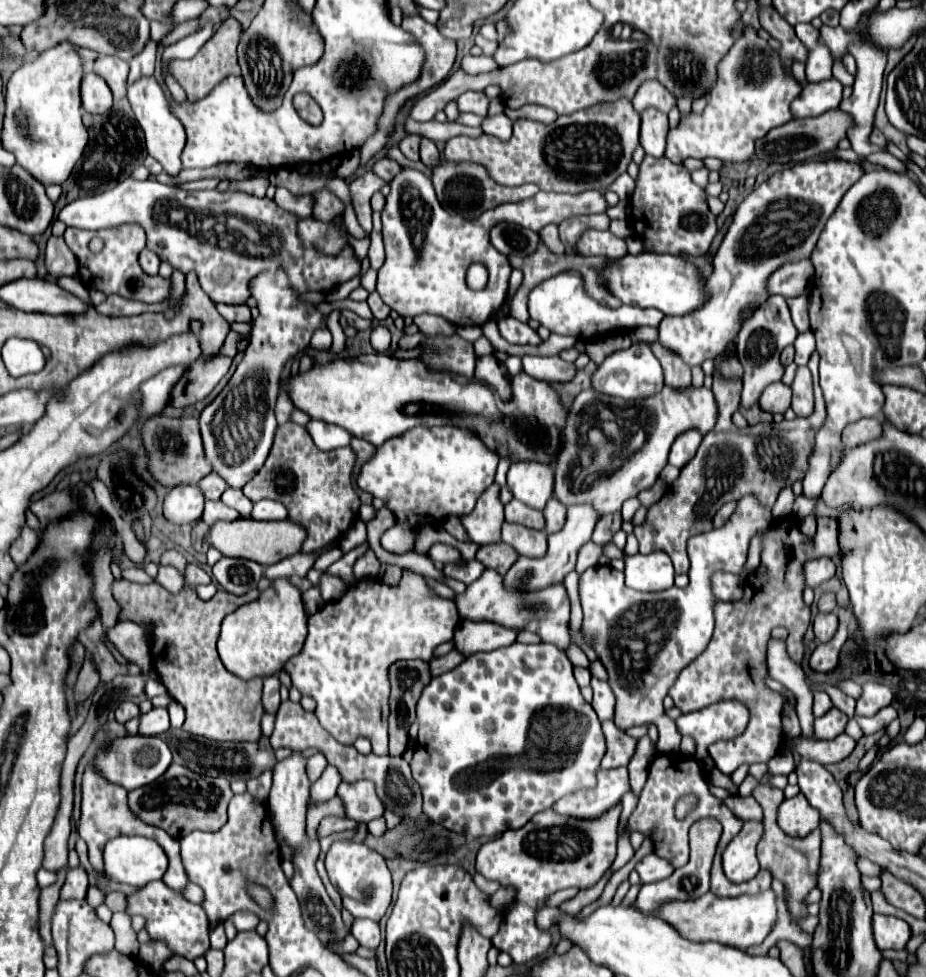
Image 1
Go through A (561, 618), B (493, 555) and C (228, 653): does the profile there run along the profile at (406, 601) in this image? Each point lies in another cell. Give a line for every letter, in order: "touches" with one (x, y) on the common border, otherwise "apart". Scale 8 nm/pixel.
A: touches (457, 610)
B: apart
C: touches (303, 643)

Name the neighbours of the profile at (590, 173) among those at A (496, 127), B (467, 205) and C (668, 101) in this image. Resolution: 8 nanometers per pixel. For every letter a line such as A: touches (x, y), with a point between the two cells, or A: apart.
A: touches (501, 138)
B: touches (487, 172)
C: touches (634, 108)

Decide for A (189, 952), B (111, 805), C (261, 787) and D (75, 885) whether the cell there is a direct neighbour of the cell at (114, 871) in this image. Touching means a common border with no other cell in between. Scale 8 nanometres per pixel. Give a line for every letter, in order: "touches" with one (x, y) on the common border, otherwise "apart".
A: touches (150, 882)
B: touches (141, 836)
C: apart
D: apart

